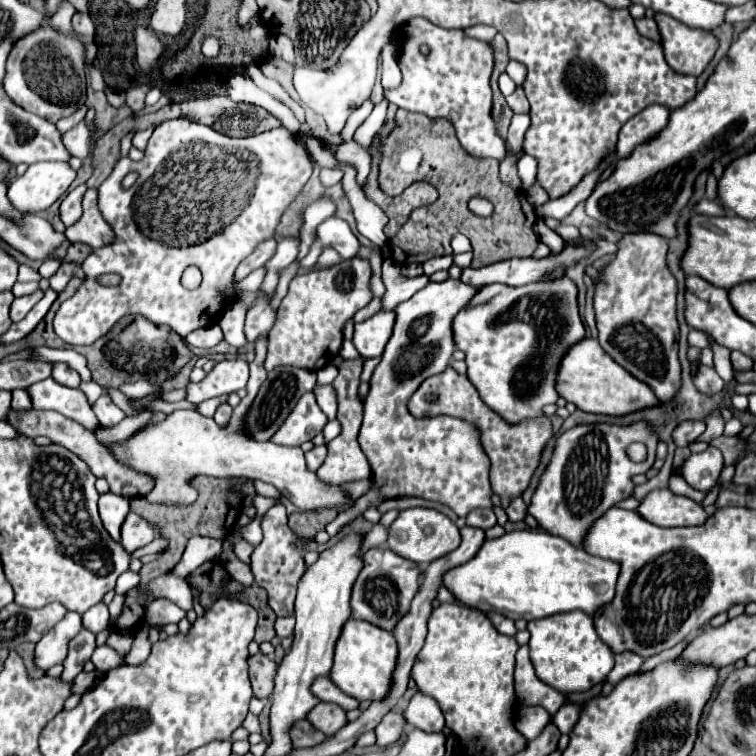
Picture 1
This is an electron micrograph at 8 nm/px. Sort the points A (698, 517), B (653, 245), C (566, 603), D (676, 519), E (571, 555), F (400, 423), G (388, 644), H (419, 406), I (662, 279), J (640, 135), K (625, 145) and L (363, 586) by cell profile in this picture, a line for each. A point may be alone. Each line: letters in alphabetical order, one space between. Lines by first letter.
A D
B I
C E
F
G
H
J K
L

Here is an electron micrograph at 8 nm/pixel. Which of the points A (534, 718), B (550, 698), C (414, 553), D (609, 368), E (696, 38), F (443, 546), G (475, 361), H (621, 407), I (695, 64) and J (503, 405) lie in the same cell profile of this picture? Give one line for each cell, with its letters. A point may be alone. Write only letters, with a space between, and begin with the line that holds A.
A
B
C F
D H
E I
G J

